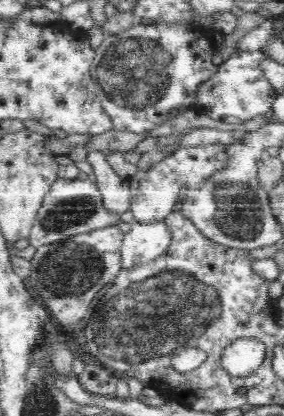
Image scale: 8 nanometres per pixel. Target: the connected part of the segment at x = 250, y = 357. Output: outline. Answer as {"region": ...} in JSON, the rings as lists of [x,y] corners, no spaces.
{"region":[[[256,337],[235,339],[221,353],[221,366],[234,377],[255,374],[268,353],[268,346]]]}

